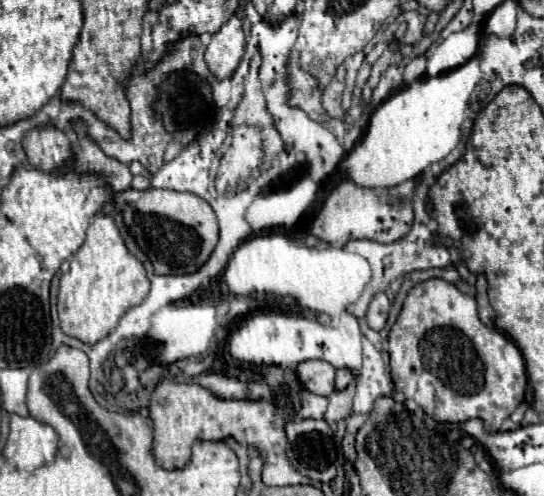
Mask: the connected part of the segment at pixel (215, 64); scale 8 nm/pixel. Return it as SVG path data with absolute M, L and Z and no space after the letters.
M231 16L221 26L221 30L213 34L205 52L205 62L217 80L225 80L233 76L243 54L245 54L245 36L241 20L237 16Z

